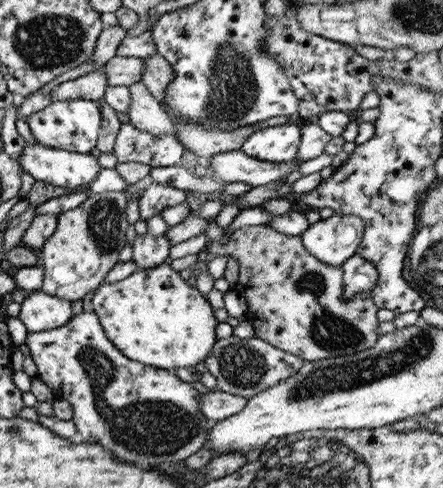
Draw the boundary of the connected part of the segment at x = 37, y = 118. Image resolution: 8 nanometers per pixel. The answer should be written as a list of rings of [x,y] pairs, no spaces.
[[[96,100],[53,101],[43,109],[29,114],[25,121],[39,145],[68,152],[89,153],[96,146],[100,127],[99,107]]]

